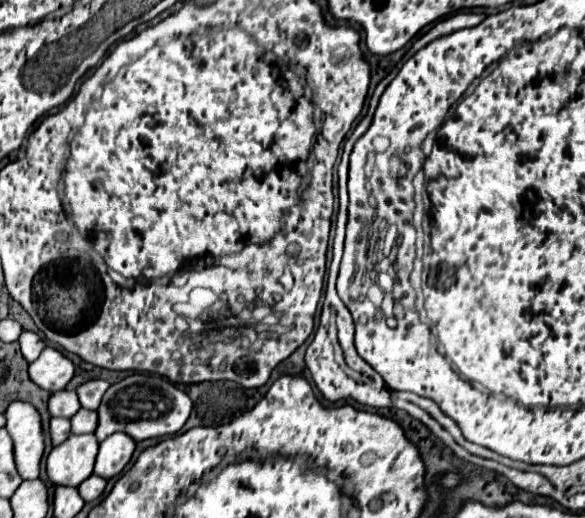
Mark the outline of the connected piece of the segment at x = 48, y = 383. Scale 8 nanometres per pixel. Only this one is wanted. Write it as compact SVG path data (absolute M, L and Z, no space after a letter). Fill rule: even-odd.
M47 346L41 352L41 356L29 366L29 376L39 388L49 392L59 392L75 376L75 366L59 350Z

